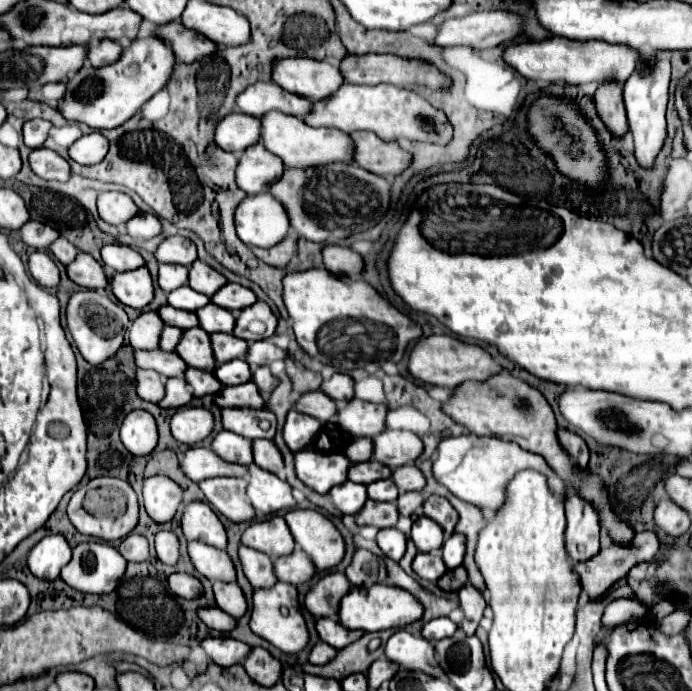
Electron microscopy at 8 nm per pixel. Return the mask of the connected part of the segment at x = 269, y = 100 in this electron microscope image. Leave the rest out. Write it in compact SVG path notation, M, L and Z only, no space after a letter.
M254 83L238 95L236 107L238 111L256 117L264 117L274 109L284 111L288 115L304 117L312 111L312 101L294 93L286 93L276 83Z

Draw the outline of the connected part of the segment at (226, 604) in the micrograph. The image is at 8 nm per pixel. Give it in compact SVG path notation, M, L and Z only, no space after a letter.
M216 581L214 583L214 595L216 595L218 607L224 609L226 613L230 613L236 619L240 619L248 611L246 597L244 597L244 593L242 593L242 589L240 589L238 583Z

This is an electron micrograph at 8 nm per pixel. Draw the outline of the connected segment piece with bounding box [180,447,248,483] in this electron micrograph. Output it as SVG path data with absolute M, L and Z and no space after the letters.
M194 447L184 453L184 459L180 461L184 473L192 481L202 481L208 477L248 477L248 467L246 465L236 465L220 459L212 449L208 447Z

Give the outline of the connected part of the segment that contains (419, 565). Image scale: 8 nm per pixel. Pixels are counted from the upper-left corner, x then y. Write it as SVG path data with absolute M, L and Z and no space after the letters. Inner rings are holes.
M438 549L438 551L428 551L428 553L418 553L412 563L412 569L418 573L418 577L426 581L438 581L448 567L444 565L442 551Z

